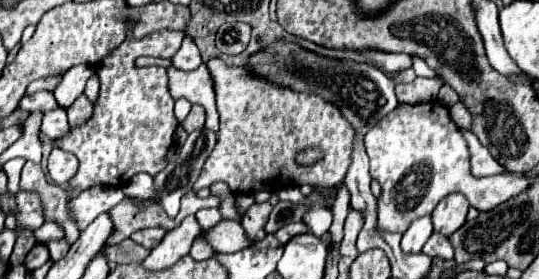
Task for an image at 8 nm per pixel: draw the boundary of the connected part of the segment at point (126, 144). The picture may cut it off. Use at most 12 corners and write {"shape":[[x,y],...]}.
{"shape":[[184,32],[132,34],[98,68],[92,118],[58,138],[72,190],[156,174],[174,144],[166,68]]}

